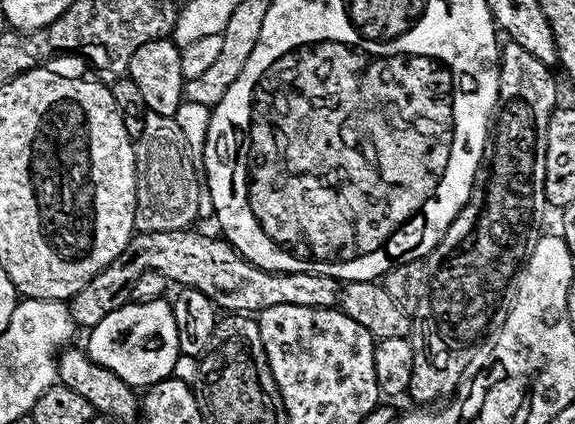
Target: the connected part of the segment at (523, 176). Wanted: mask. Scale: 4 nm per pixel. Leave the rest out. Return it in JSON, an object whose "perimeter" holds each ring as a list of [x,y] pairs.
{"perimeter":[[[508,41],[503,44],[500,52],[500,98],[497,102],[494,112],[494,118],[490,123],[490,134],[488,136],[488,145],[484,153],[484,161],[480,165],[480,171],[476,174],[476,183],[472,186],[472,195],[466,201],[466,205],[454,217],[450,229],[440,238],[440,244],[433,249],[430,256],[431,262],[437,263],[432,271],[432,280],[430,281],[430,293],[428,300],[418,312],[418,322],[414,327],[414,338],[412,339],[412,348],[414,349],[414,373],[410,373],[410,385],[408,386],[407,398],[412,398],[416,405],[432,405],[439,395],[451,397],[456,393],[456,386],[464,374],[477,362],[476,354],[483,352],[485,348],[493,342],[495,336],[500,334],[502,325],[506,321],[509,309],[512,308],[514,298],[514,288],[516,280],[520,274],[520,268],[528,262],[528,256],[532,254],[534,245],[540,240],[544,223],[544,211],[548,207],[548,193],[546,184],[548,182],[548,170],[546,169],[546,149],[548,148],[548,126],[550,117],[558,106],[556,100],[556,79],[551,75],[550,67],[542,61],[522,49],[522,45]]]}

